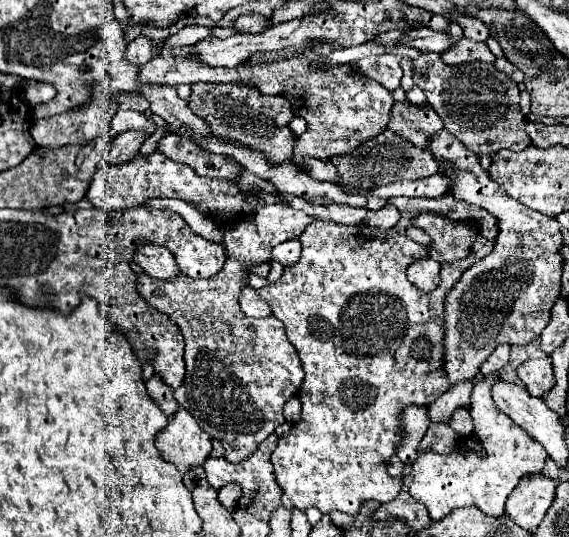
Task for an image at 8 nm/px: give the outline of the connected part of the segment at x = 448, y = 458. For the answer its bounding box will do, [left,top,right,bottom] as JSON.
[410,373,546,521]

